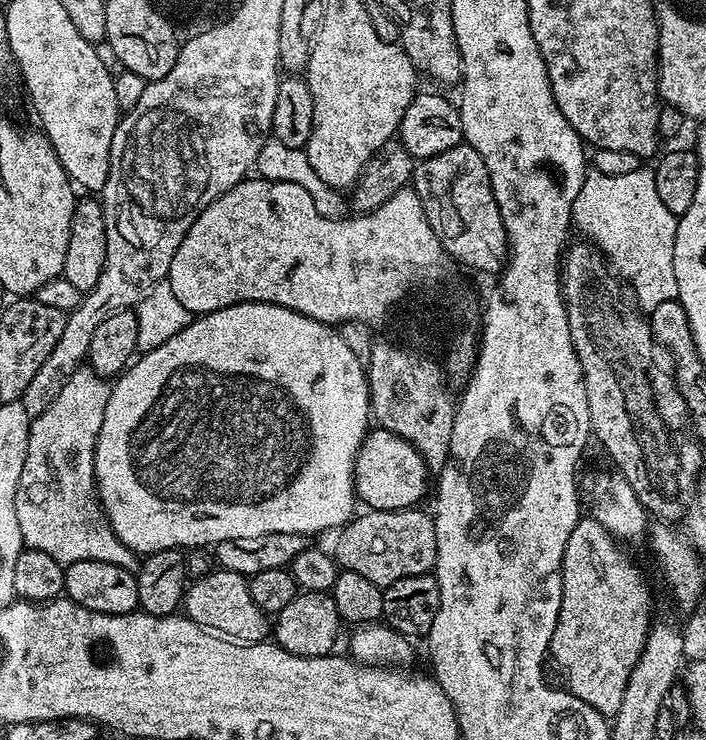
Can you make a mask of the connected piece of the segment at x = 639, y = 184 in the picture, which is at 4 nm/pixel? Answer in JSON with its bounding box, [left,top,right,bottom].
[571,166,678,312]

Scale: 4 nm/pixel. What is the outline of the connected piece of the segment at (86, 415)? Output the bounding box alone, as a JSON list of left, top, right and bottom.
[16,366,142,573]

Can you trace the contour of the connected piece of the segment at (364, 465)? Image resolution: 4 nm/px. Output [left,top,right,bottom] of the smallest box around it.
[352,427,430,511]

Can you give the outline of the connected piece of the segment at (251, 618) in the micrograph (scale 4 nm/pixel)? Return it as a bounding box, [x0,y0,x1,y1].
[182,570,270,642]

